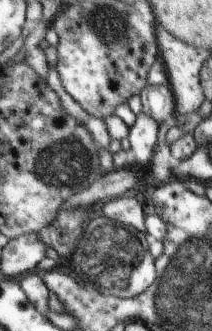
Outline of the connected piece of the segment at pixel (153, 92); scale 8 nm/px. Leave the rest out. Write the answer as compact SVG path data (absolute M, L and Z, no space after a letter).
M146 84L139 95L143 106L142 111L159 123L176 113L174 95L169 85Z

